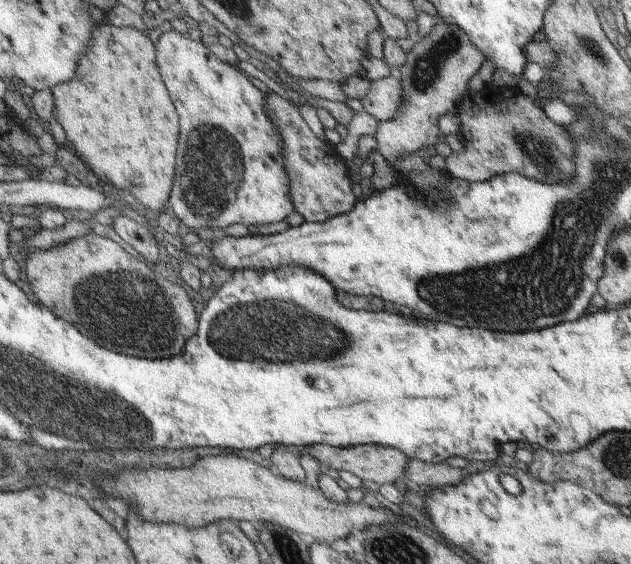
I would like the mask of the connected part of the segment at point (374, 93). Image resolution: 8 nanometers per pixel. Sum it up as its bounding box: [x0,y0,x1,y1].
[359,74,404,122]

